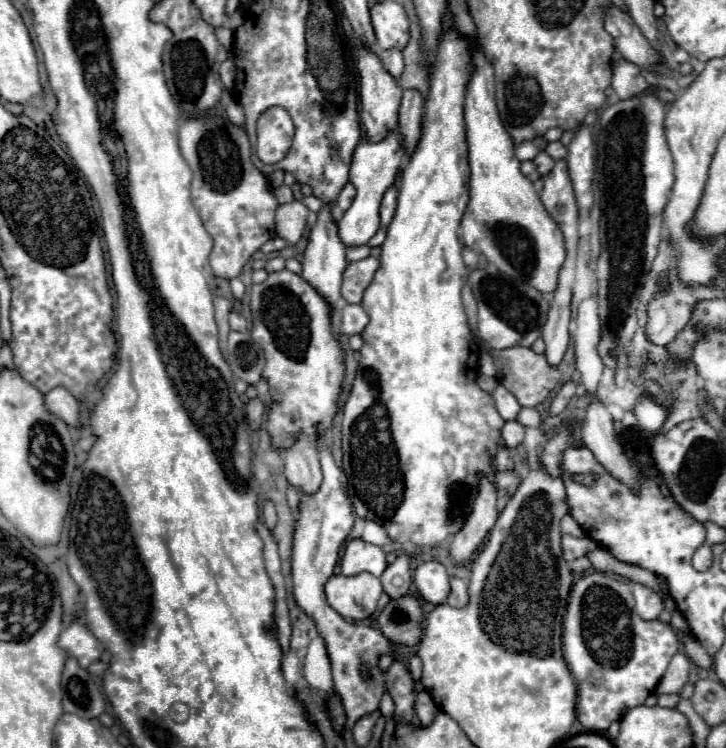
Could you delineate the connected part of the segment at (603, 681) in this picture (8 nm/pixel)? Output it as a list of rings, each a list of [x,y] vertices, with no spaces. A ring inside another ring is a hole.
[[[599,571],[585,573],[571,589],[567,613],[563,619],[563,657],[569,665],[573,679],[577,681],[577,719],[589,731],[605,731],[613,721],[621,719],[621,713],[643,705],[645,699],[659,685],[671,657],[681,649],[681,637],[671,625],[659,621],[643,621],[639,615],[631,615],[625,599],[613,589],[611,577]]]

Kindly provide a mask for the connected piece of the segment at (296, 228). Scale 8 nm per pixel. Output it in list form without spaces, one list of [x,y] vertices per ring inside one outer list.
[[[293,201],[293,203],[287,203],[287,205],[279,205],[279,215],[281,219],[277,219],[277,235],[281,239],[285,239],[287,243],[297,243],[303,235],[303,229],[307,225],[307,217],[309,217],[309,209],[299,203],[299,201]]]

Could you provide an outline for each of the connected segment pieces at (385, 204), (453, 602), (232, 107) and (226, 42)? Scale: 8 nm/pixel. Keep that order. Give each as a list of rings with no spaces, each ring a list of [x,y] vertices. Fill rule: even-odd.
[[[389,187],[383,201],[381,201],[381,225],[387,227],[397,209],[397,187]]]
[[[453,577],[453,579],[451,579],[451,595],[447,597],[447,603],[449,603],[451,607],[465,607],[467,601],[469,601],[467,581]]]
[[[231,101],[231,103],[227,105],[227,119],[229,119],[231,123],[237,123],[237,127],[245,127],[245,125],[243,125],[243,123],[245,123],[245,115],[243,115],[239,103]]]
[[[221,25],[215,29],[215,35],[219,39],[219,43],[227,49],[231,49],[231,43],[233,43],[233,29],[229,29],[227,25]]]

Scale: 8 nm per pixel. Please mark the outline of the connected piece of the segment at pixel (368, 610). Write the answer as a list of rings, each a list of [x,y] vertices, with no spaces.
[[[333,575],[325,583],[327,603],[349,621],[365,621],[373,615],[383,593],[381,581],[375,575]]]

